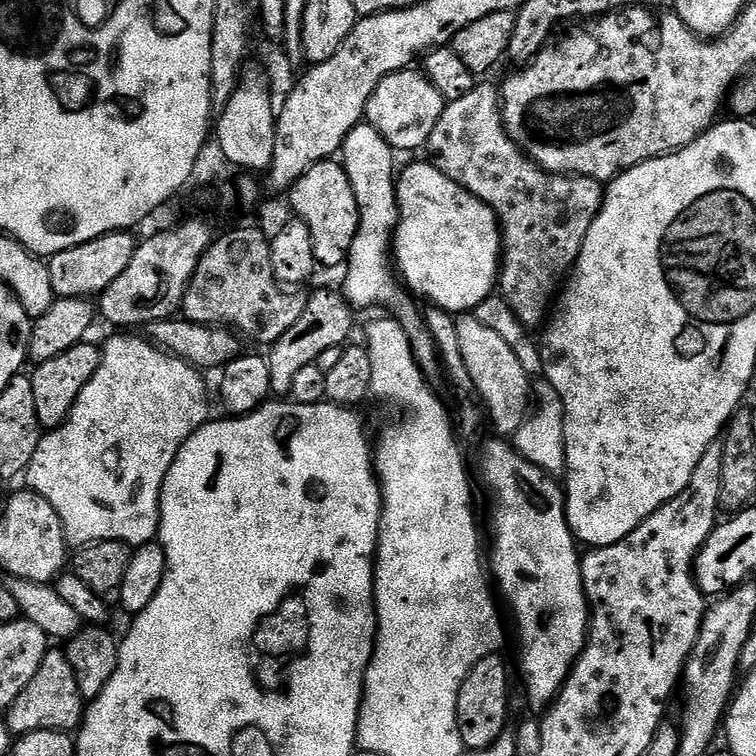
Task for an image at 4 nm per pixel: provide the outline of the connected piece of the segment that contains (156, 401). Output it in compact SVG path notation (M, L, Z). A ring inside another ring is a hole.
M136 334L116 335L120 336L116 336L113 338L113 340L108 340L105 342L105 344L102 344L100 365L98 366L98 370L94 374L94 378L90 378L90 382L86 382L86 386L82 390L82 394L78 394L78 402L74 402L74 406L70 410L67 420L65 420L59 428L53 428L45 431L43 435L41 435L40 441L38 442L38 450L34 450L34 458L29 462L26 473L26 479L28 479L27 487L31 489L31 491L38 493L38 495L40 495L42 498L46 498L46 502L50 502L50 506L54 506L54 510L58 514L58 518L64 527L64 538L68 541L69 545L72 546L96 544L100 540L120 540L122 543L129 546L139 546L142 544L153 543L153 541L157 539L160 530L160 492L164 489L164 479L166 478L166 474L170 470L172 463L175 462L176 455L180 453L180 448L185 444L185 442L188 441L188 439L190 439L190 437L192 437L193 432L195 432L197 428L201 428L201 426L204 424L209 423L210 420L210 415L208 416L208 388L206 385L204 385L203 378L200 377L203 376L201 369L194 368L191 364L187 364L185 360L180 360L177 358L177 356L171 355L157 348L155 344L149 342L147 339L141 338L141 340L139 340L138 337L132 336Z

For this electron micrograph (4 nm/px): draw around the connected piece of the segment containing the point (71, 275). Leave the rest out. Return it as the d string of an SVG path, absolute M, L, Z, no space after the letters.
M131 231L107 232L98 238L94 238L90 242L82 242L82 246L74 246L70 250L62 250L58 254L54 254L48 260L48 269L50 270L50 279L57 297L59 298L96 298L100 293L105 292L110 286L110 282L118 279L118 274L122 274L122 270L126 270L126 266L130 266L130 258L134 258L137 237L132 237Z

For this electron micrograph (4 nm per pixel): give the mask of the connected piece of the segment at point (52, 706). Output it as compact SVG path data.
M50 650L42 658L42 666L38 666L38 674L30 678L26 690L14 698L14 702L6 710L8 731L19 738L38 730L54 730L55 732L75 733L79 729L86 711L84 695L78 690L78 678L74 678L74 666L70 666L67 651Z

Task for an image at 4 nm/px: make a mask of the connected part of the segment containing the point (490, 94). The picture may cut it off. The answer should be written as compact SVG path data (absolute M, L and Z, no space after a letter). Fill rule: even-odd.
M484 82L477 83L466 98L445 103L442 118L428 139L427 152L427 159L446 178L494 210L502 233L498 292L526 327L539 329L562 281L576 266L586 230L604 201L605 185L594 178L562 176L539 168L508 137L497 85Z

